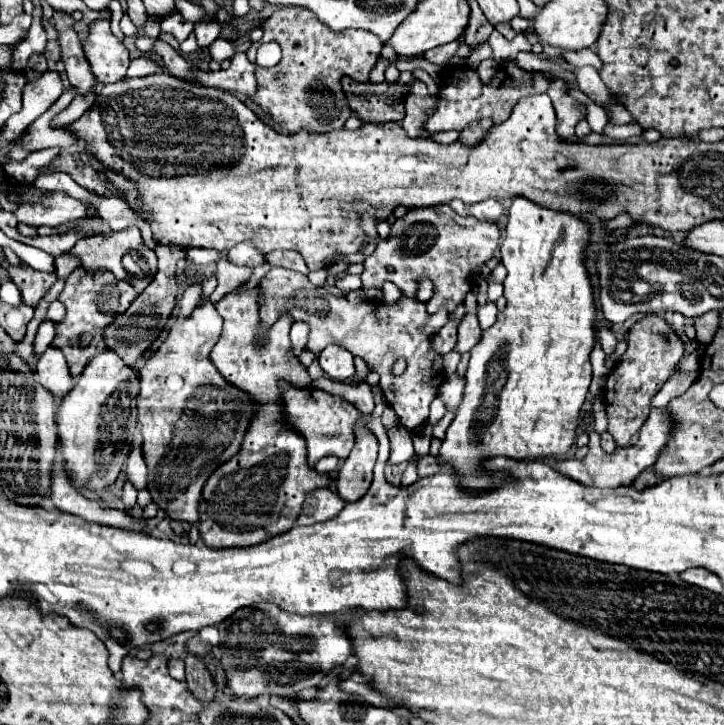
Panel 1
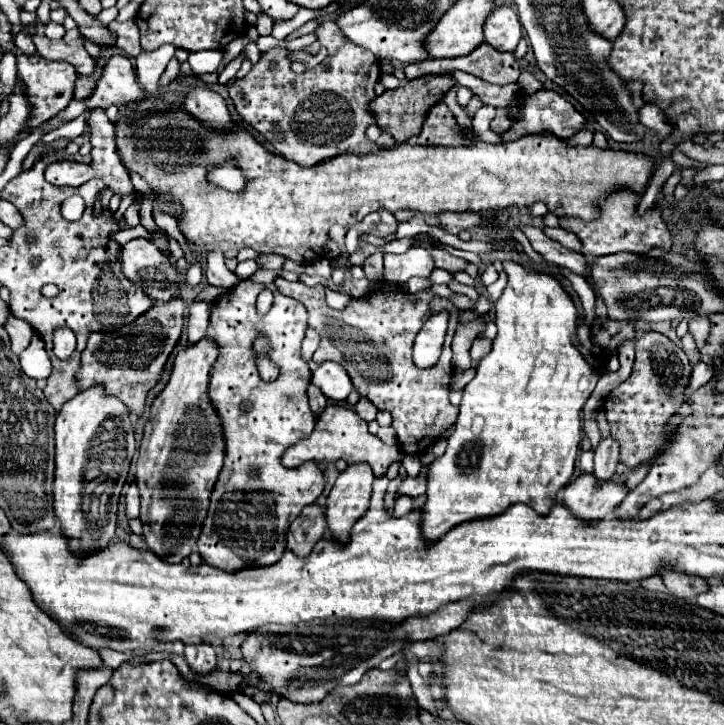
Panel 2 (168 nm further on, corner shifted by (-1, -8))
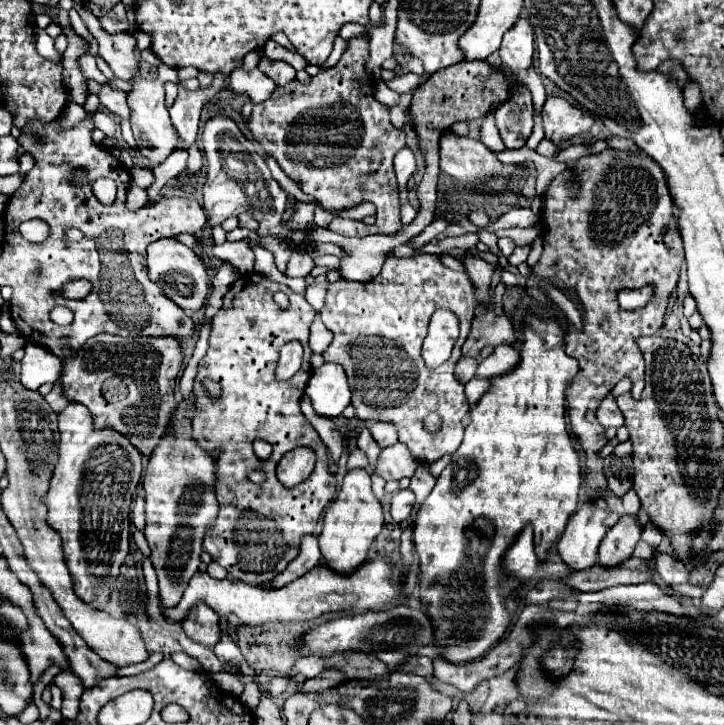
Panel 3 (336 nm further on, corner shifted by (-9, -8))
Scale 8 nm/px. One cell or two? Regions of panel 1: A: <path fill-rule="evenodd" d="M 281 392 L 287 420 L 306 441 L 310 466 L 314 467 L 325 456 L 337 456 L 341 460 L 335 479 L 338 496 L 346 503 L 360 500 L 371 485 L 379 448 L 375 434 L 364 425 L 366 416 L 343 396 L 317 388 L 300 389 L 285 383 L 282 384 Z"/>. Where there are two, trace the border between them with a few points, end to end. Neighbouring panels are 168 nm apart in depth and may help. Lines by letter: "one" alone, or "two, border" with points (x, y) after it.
A: two, border (363, 415), (355, 424), (354, 443), (349, 454), (342, 462)

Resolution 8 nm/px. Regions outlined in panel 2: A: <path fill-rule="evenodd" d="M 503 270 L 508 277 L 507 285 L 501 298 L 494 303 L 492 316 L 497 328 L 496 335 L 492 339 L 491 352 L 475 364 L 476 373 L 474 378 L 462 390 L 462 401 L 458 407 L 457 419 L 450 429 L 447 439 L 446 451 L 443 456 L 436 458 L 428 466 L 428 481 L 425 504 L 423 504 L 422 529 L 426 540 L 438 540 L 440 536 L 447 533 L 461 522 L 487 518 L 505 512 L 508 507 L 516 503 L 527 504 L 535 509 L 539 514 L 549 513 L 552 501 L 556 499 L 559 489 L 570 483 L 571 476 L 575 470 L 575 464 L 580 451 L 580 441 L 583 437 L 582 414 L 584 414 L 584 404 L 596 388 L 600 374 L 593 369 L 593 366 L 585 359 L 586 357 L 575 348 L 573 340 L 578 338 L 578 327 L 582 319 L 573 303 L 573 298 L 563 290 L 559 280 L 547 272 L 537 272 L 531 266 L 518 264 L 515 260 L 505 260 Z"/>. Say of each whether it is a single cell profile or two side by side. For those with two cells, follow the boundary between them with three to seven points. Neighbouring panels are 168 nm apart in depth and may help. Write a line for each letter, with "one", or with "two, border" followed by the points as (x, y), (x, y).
A: one

